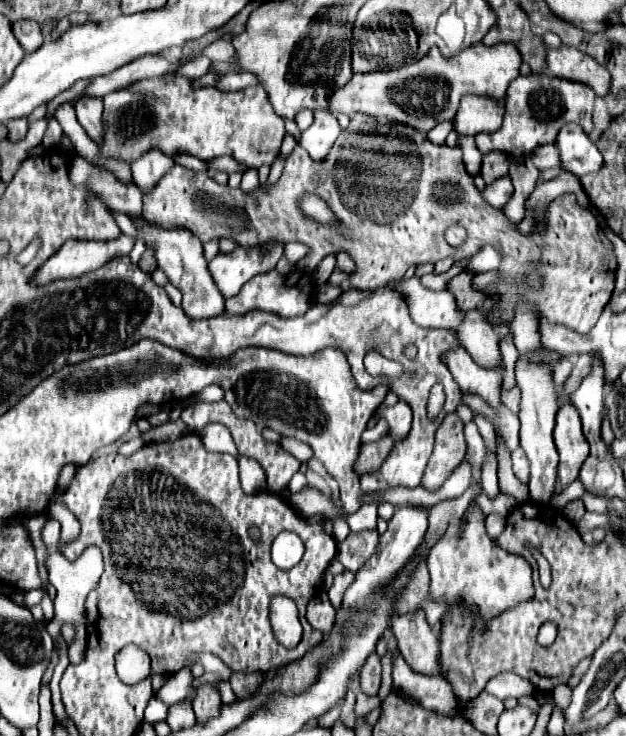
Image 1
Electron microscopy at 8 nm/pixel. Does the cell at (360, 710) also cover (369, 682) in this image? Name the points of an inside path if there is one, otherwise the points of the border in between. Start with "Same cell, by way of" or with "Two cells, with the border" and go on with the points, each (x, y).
Two cells, with the border (360, 684), (360, 688), (362, 689), (362, 692), (366, 694), (366, 696), (373, 697), (378, 695)

